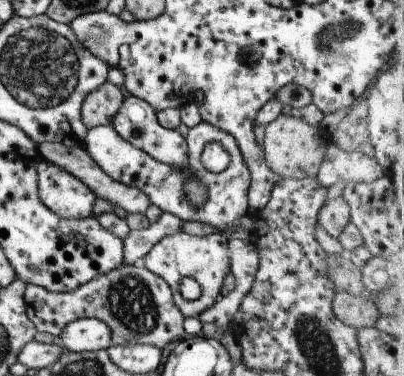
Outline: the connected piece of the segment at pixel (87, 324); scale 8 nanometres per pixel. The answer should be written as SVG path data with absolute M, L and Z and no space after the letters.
M80 318L68 323L59 333L59 342L71 352L95 352L111 345L111 331L106 322L96 318Z

